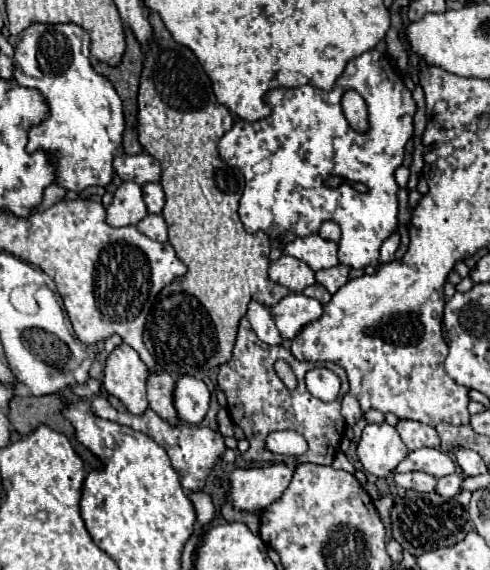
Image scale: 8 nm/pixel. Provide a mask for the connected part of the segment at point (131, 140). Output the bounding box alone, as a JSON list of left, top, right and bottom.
[92,25,142,155]

